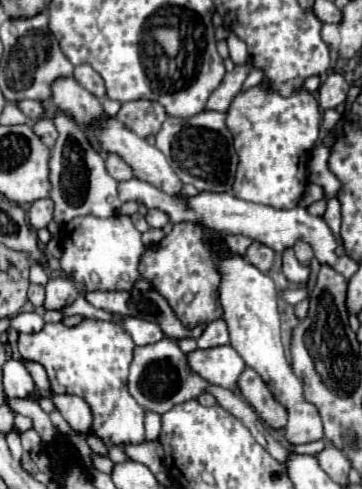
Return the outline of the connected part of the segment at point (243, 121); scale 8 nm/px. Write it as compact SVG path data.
M264 80L262 84L240 92L226 112L226 126L234 136L234 148L240 158L232 194L278 210L298 206L308 184L308 158L312 146L320 138L320 122L322 112L318 102L304 88L298 88L284 98Z

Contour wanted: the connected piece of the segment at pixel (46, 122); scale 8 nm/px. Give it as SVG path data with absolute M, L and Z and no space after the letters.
M50 118L36 120L36 122L32 124L32 130L34 130L34 134L38 134L38 138L42 138L42 142L44 142L48 148L54 146L54 142L56 142L56 138L58 138L58 132L54 130L54 122L52 122Z

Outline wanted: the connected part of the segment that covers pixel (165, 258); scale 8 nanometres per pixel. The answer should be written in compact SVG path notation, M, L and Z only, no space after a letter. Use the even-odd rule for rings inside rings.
M180 222L174 224L174 230L158 244L148 246L138 264L140 280L150 282L152 288L168 300L178 318L188 326L222 318L222 306L218 302L218 282L222 280L222 276L218 274L214 250L206 246L206 238L218 238L226 252L238 256L244 256L246 248L252 244L252 240L246 236L220 236L218 232L208 230L200 224Z

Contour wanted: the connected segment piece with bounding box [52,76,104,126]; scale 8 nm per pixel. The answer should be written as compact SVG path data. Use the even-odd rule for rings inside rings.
M72 76L62 78L62 82L54 82L54 106L62 112L70 114L80 124L92 124L98 116L104 114L102 104L96 96L92 96L86 88L82 88Z

